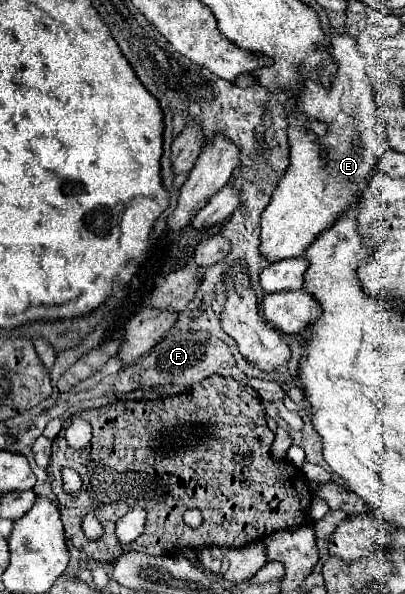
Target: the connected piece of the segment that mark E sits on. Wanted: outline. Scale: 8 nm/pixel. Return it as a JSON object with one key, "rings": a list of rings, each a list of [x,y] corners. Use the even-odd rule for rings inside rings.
{"rings":[[[333,34],[327,50],[337,64],[337,72],[329,86],[307,78],[303,92],[295,98],[293,112],[287,120],[291,164],[279,180],[271,204],[261,214],[261,252],[271,262],[301,256],[321,232],[329,230],[351,210],[359,202],[377,158],[389,148],[385,128],[377,128],[375,80],[367,70],[367,56],[359,50],[357,40],[349,34]],[[309,120],[327,124],[327,134],[317,136],[309,130],[305,124]]]}

